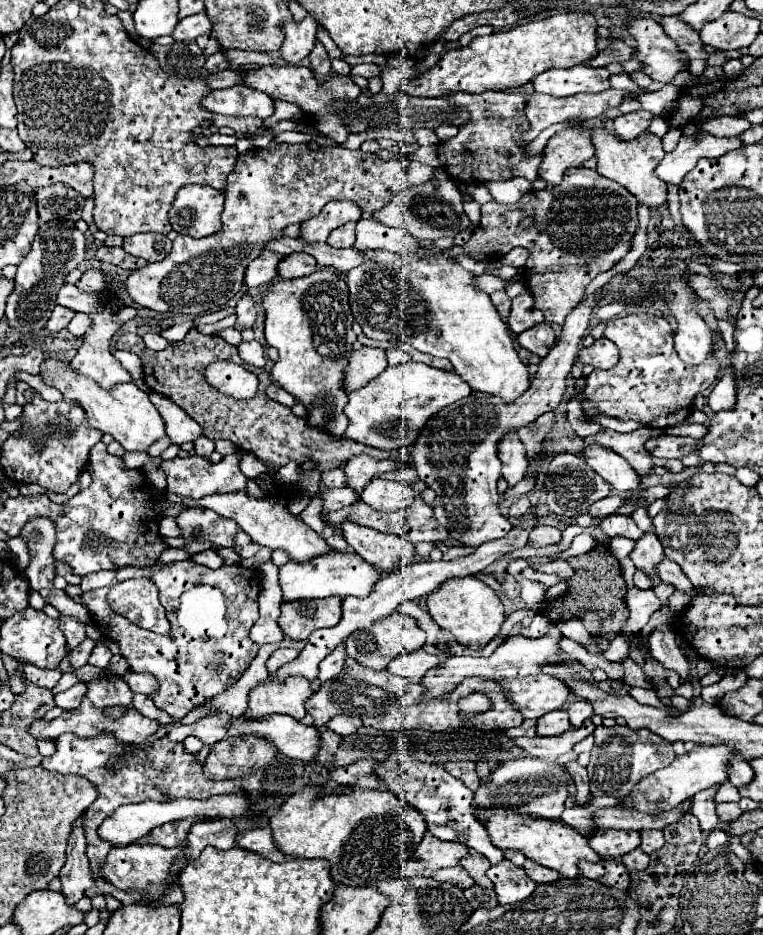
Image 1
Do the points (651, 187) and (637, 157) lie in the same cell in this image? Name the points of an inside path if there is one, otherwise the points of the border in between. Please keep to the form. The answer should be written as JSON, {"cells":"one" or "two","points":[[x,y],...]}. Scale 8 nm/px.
{"cells":"one","points":[[644,172]]}

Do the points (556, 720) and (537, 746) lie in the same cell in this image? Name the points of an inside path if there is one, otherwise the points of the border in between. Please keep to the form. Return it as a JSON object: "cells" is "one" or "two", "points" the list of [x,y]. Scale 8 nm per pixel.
{"cells":"two","points":[[536,734],[543,737],[562,735],[563,733],[565,733],[565,731],[571,729],[572,726]]}

